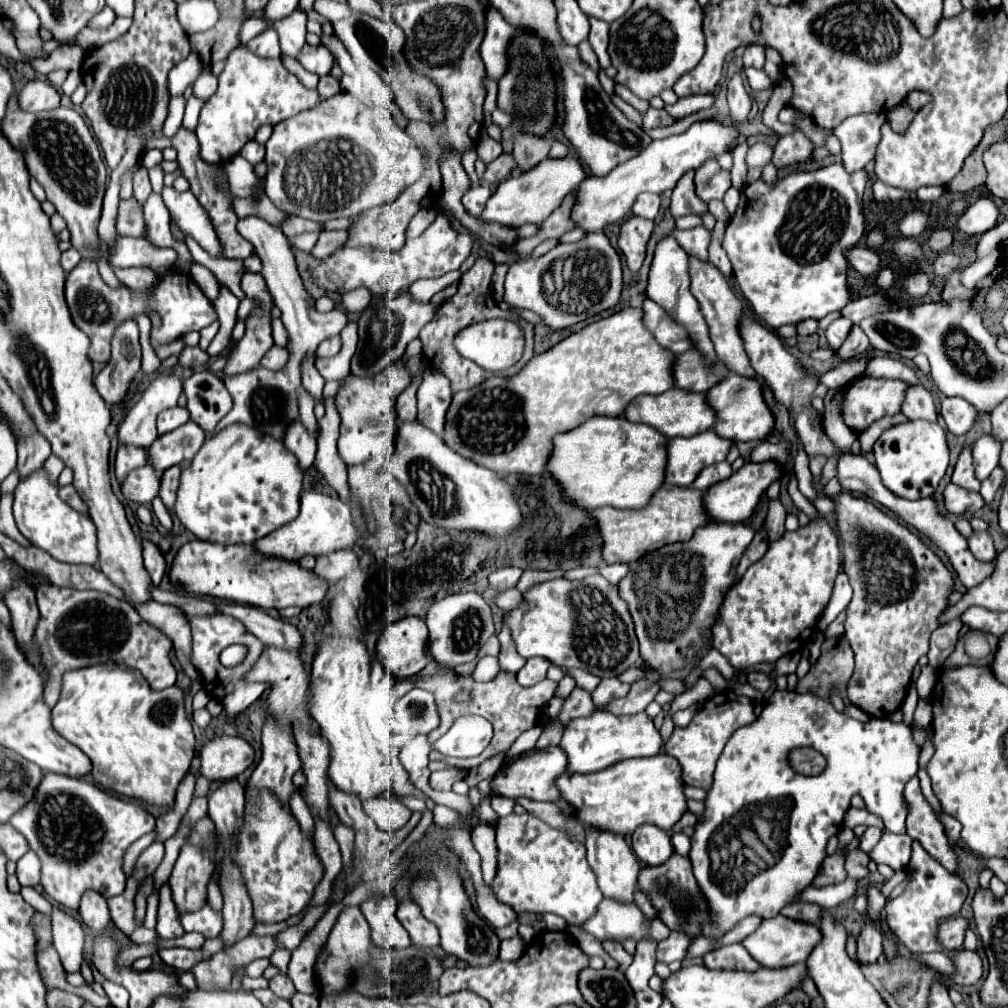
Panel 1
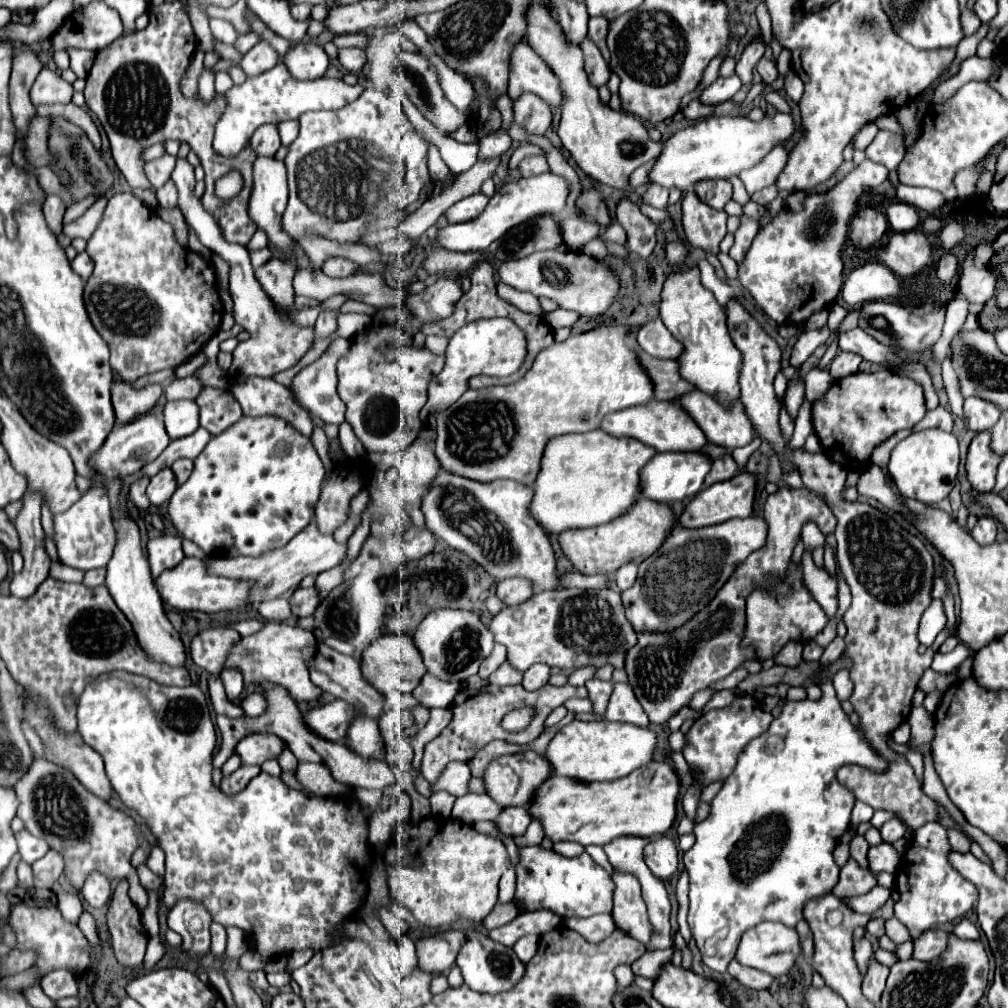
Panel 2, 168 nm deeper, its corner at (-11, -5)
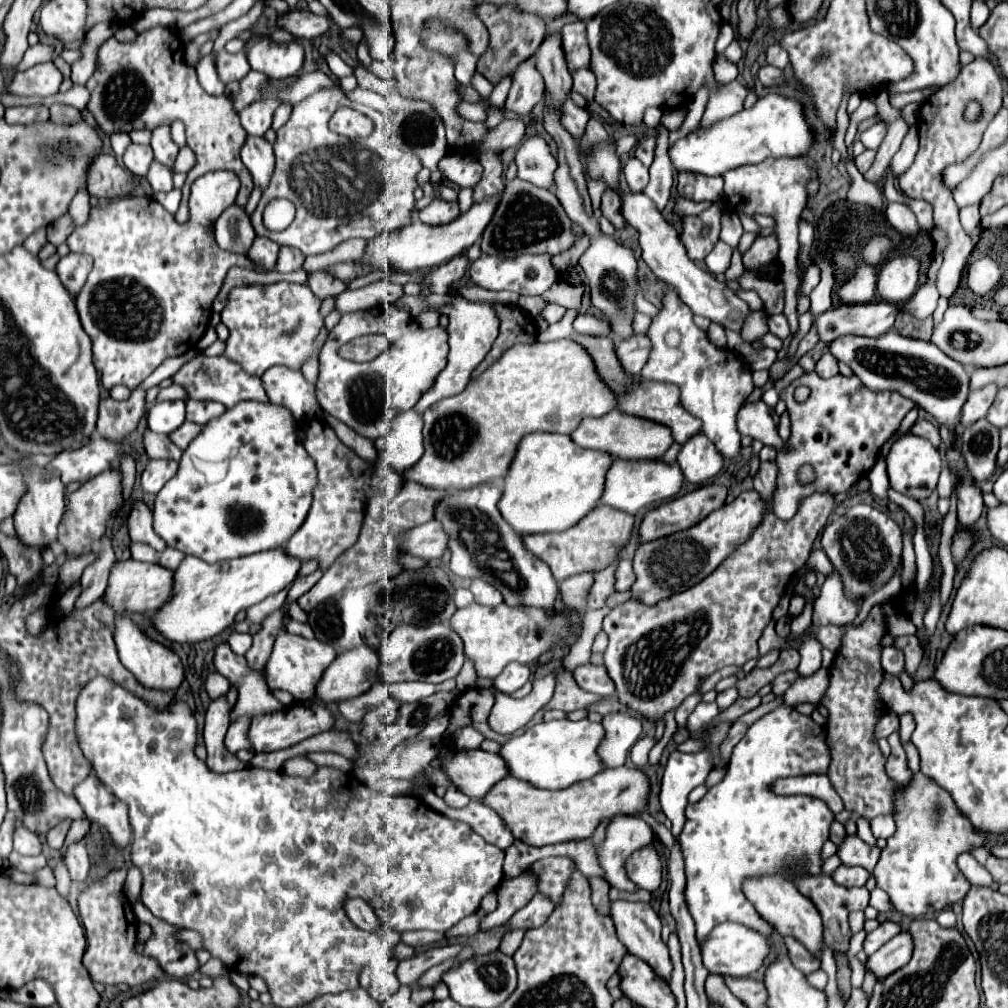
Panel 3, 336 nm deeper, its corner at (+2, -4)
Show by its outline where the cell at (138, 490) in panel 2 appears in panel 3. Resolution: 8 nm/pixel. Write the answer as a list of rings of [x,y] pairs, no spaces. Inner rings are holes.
[[[143,501],[133,503],[127,523],[129,523],[131,541],[151,543],[151,547],[155,547],[157,551],[163,551],[163,547],[167,547],[167,543],[163,543],[163,539],[155,533],[155,529],[153,529],[153,513]]]

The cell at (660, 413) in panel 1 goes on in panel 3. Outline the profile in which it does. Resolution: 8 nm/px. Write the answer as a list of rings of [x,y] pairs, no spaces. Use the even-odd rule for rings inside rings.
[[[615,409],[603,417],[583,419],[583,423],[573,431],[571,437],[575,439],[575,443],[579,443],[579,447],[609,451],[619,459],[659,459],[673,445],[671,429],[667,429],[665,425],[661,425],[657,421],[629,415],[619,409]]]

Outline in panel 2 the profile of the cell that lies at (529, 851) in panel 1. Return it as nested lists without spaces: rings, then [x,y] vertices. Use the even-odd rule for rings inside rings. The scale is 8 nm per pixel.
[[[540,846],[520,848],[520,862],[516,866],[518,886],[516,900],[526,910],[552,910],[562,918],[568,916],[594,916],[600,912],[612,912],[612,878],[600,868],[590,854],[580,854],[576,858],[566,858],[554,850],[544,850]]]

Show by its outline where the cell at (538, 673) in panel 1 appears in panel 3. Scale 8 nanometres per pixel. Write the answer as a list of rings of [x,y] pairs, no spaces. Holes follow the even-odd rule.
[[[511,663],[503,669],[503,673],[499,677],[495,677],[495,687],[503,693],[513,693],[519,687],[523,687],[529,677],[531,677],[531,671],[527,665]]]

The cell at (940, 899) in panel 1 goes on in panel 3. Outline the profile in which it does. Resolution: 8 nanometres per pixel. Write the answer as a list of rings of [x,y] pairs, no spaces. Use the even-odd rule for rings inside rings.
[[[923,773],[913,775],[913,781],[897,795],[895,823],[897,831],[887,839],[881,859],[875,865],[877,887],[883,889],[895,913],[907,917],[923,917],[949,909],[953,903],[963,901],[969,891],[969,881],[959,871],[955,859],[971,847],[983,845],[983,837],[975,833],[971,823],[959,815],[955,801],[939,785],[931,783]]]

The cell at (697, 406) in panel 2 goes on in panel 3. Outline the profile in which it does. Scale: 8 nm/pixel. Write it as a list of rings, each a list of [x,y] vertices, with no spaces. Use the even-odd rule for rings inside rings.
[[[643,381],[643,387],[635,387],[635,391],[627,391],[627,395],[619,399],[617,407],[625,413],[633,413],[633,415],[639,415],[639,417],[667,425],[677,443],[687,443],[691,437],[695,437],[703,431],[701,419],[693,417],[687,409],[683,409],[683,405],[679,401],[679,389],[675,385],[669,385],[669,383]]]

